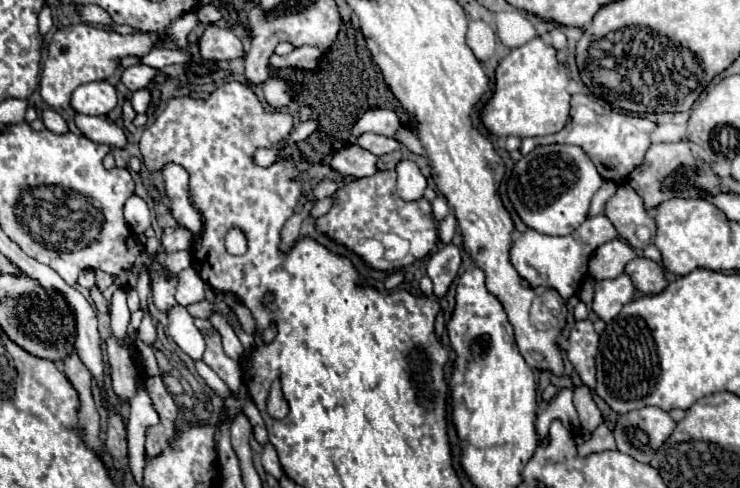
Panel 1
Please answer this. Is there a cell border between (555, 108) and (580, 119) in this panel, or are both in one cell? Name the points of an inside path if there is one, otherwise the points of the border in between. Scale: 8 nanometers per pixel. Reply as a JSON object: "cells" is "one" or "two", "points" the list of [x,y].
{"cells":"two","points":[[522,140],[529,137],[559,133],[570,121],[572,93]]}

